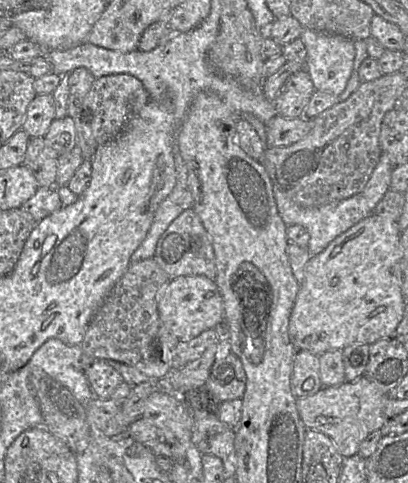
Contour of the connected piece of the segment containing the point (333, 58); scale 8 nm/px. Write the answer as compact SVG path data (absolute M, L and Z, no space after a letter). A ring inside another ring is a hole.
M308 28L303 29L299 38L306 48L305 70L310 75L315 90L339 96L352 74L355 59L353 40L342 35L328 34Z

